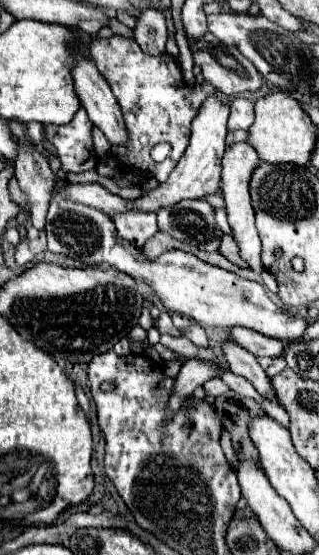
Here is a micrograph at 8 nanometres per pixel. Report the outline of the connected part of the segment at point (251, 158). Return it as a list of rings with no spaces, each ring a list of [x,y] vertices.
[[[232,143],[226,147],[224,157],[222,157],[222,195],[226,201],[228,223],[234,229],[234,241],[240,247],[242,259],[250,265],[254,273],[264,271],[264,265],[260,261],[260,239],[254,225],[254,207],[250,201],[250,177],[258,165],[260,165],[260,157],[250,143]]]

